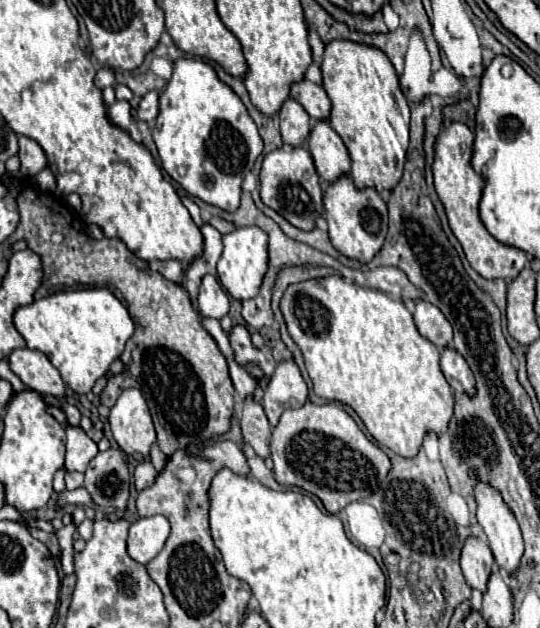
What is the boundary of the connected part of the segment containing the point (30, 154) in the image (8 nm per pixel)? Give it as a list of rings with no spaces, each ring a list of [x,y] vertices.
[[[20,136],[18,144],[20,144],[20,154],[18,156],[20,156],[20,162],[22,162],[20,172],[24,176],[36,176],[40,170],[46,168],[46,164],[48,164],[46,154],[36,140],[32,140],[28,136]]]

